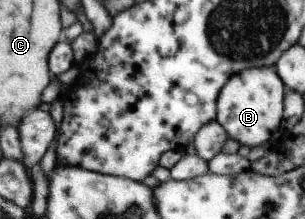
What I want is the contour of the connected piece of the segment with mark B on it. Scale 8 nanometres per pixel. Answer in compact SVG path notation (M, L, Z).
M275 66L253 67L233 74L224 83L216 98L216 122L225 129L227 137L239 145L253 147L269 139L269 135L279 129L281 121L281 101L283 101L283 81L275 71Z

